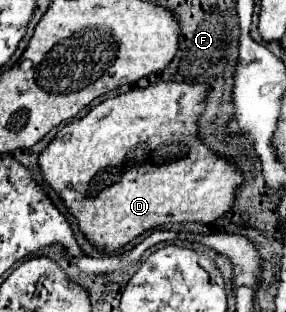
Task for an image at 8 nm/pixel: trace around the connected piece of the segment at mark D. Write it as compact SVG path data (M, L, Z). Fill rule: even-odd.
M158 82L144 90L118 94L96 104L84 118L62 126L40 154L38 168L44 182L60 196L96 250L116 252L136 236L168 222L212 224L230 210L242 176L234 164L210 152L198 138L196 120L204 110L206 90L200 84Z

